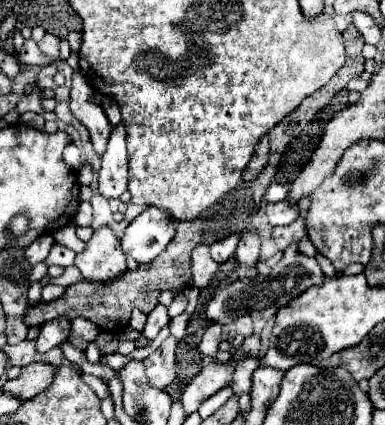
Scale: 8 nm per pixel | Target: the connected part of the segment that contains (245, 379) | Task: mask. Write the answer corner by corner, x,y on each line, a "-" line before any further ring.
243,357
244,363
240,363
233,374
233,385
231,389
235,391
235,395
243,395
243,393
251,393
253,370
259,366
257,358

